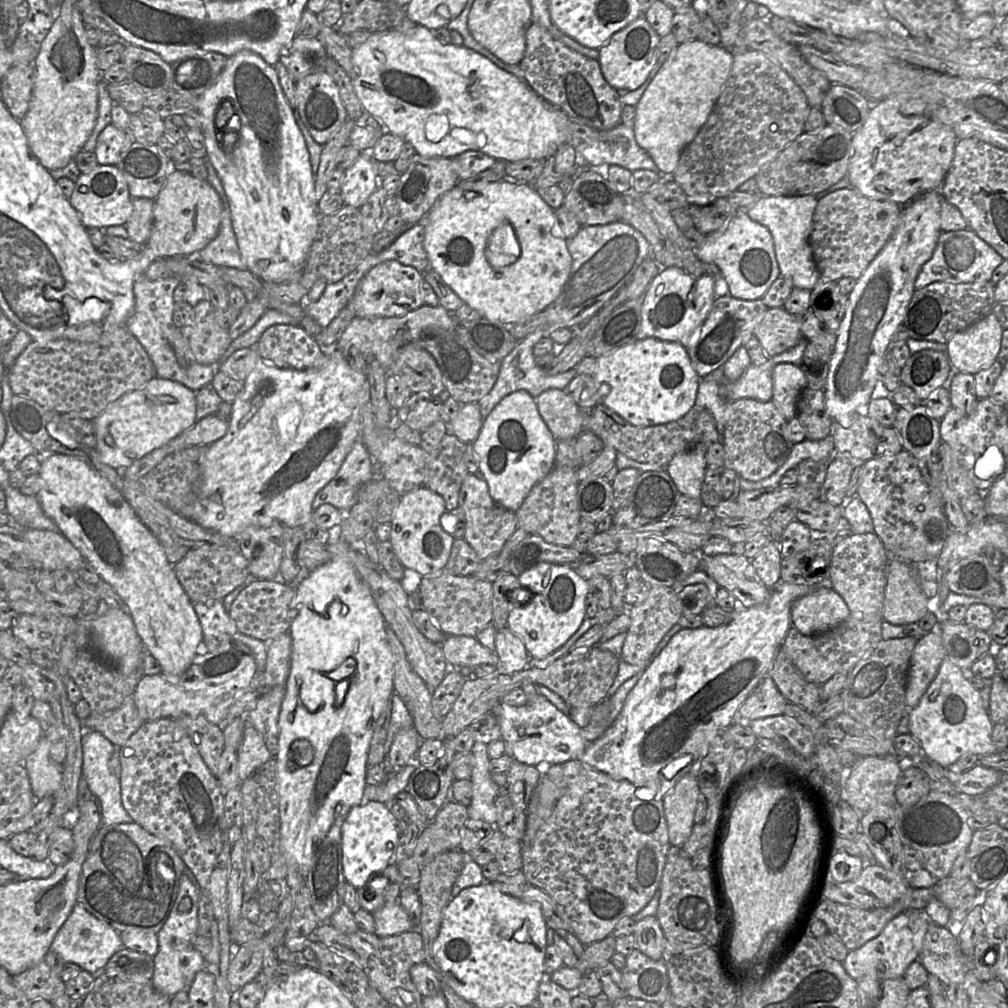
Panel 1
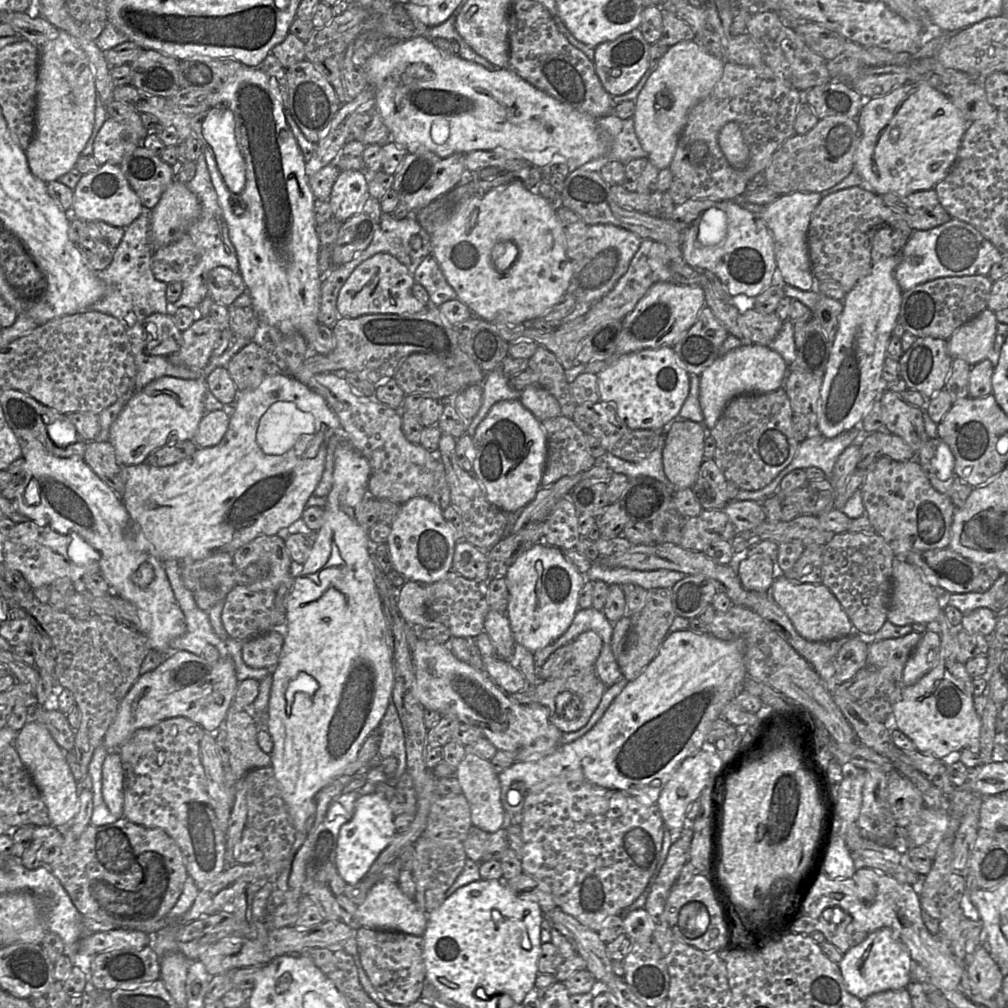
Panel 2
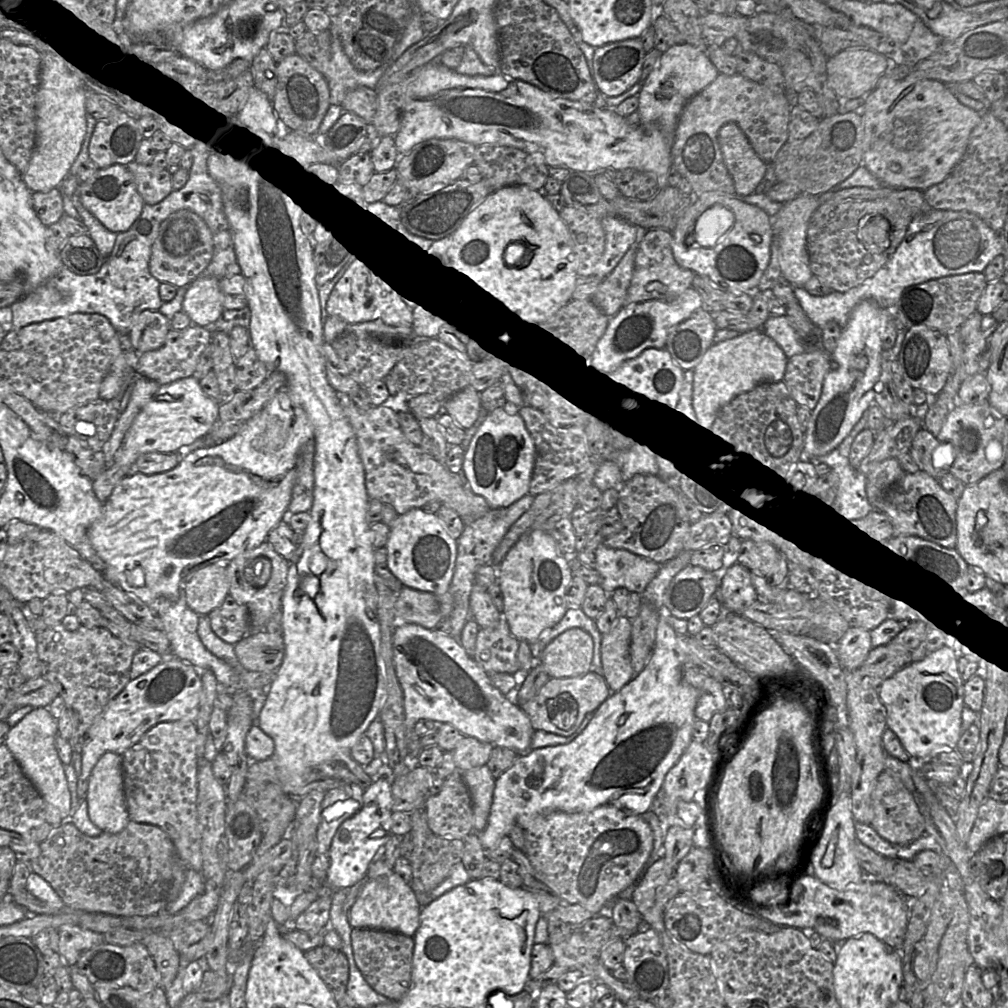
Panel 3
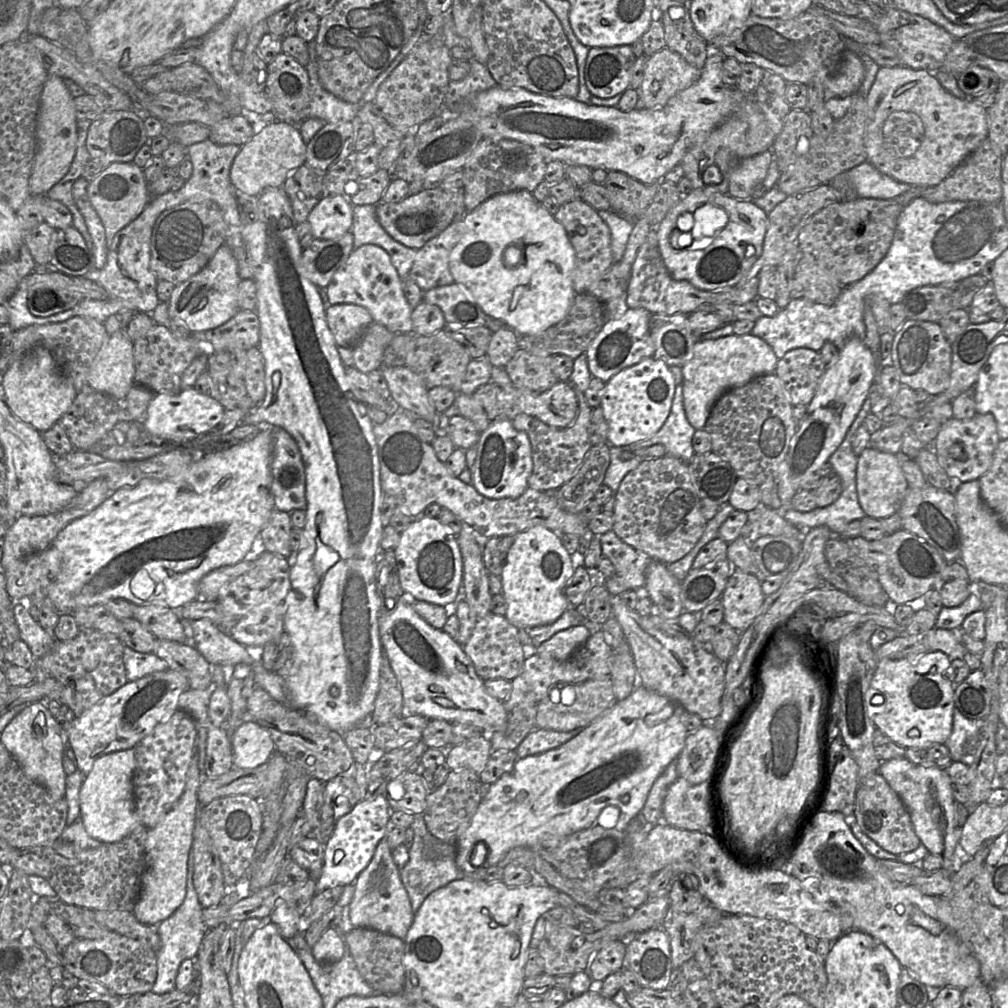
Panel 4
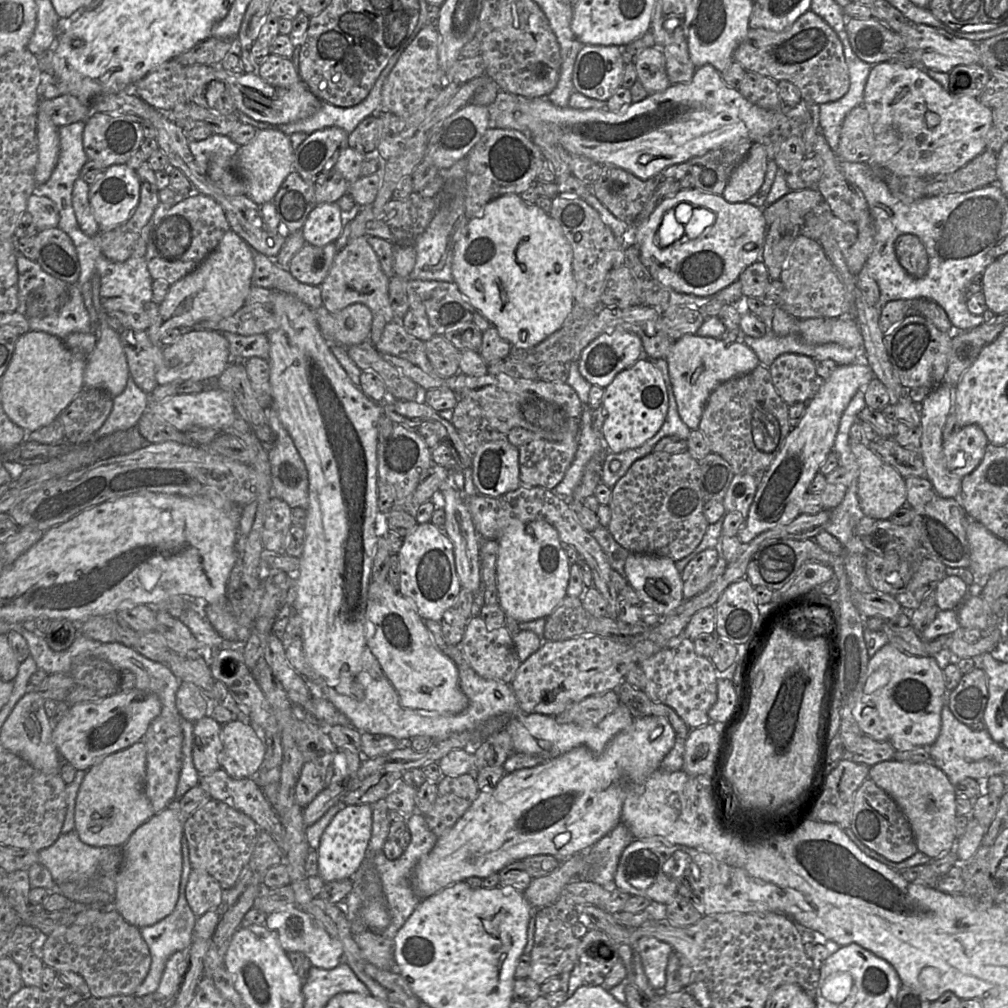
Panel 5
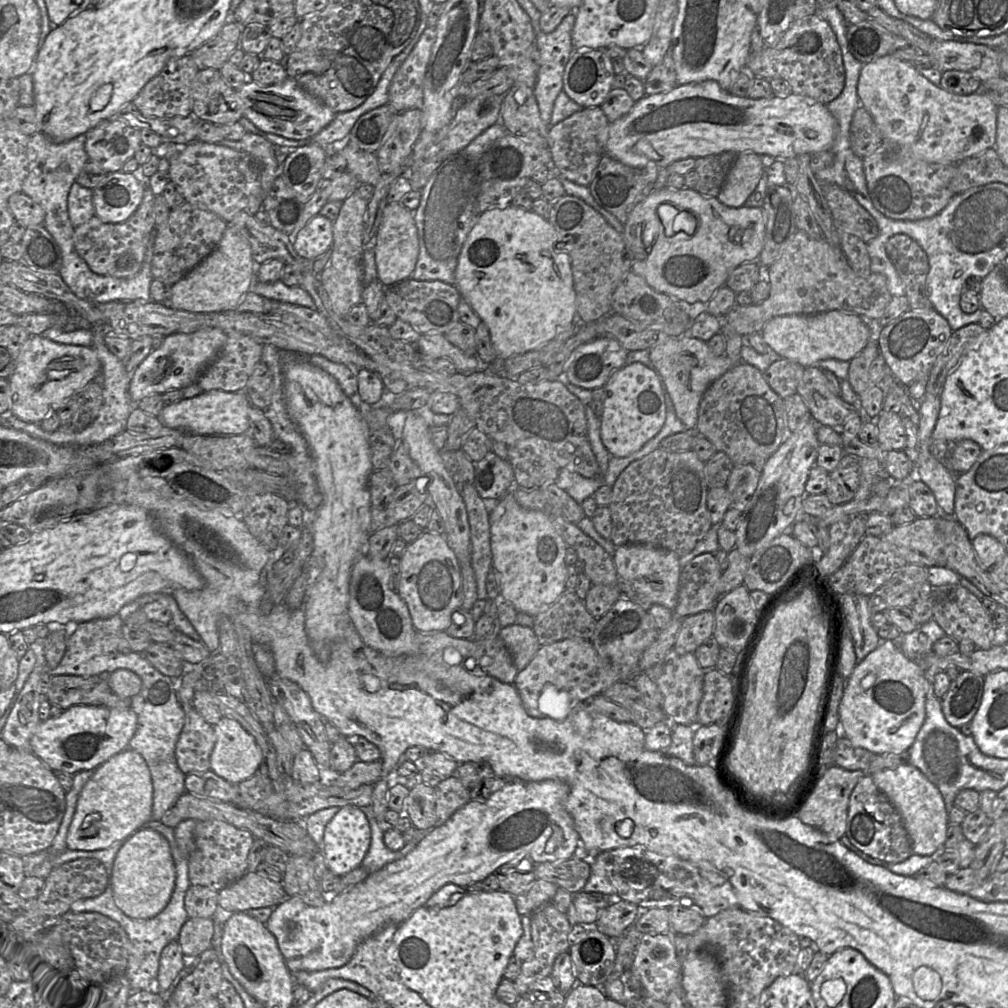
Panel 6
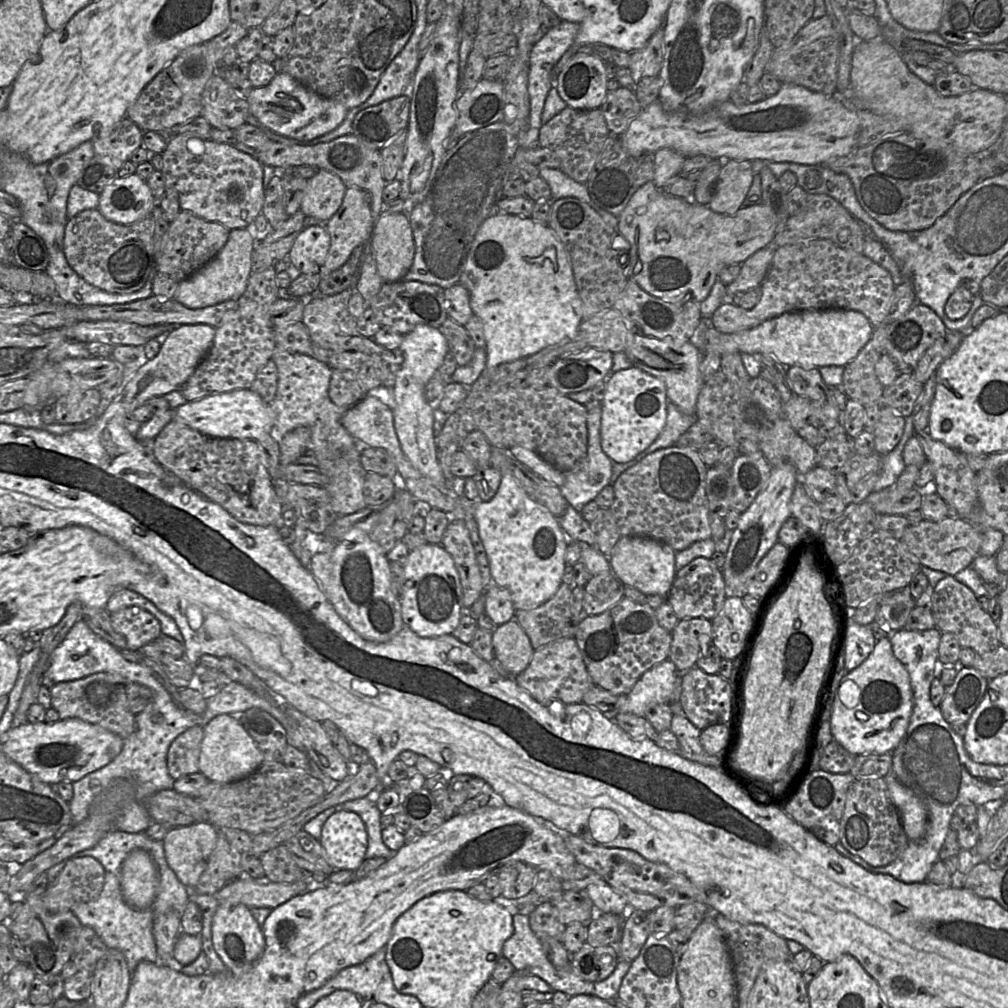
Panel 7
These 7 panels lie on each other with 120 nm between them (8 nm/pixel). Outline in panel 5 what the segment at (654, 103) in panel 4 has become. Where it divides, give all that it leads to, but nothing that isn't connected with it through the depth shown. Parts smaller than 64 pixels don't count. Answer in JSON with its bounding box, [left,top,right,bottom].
[634,47,671,94]

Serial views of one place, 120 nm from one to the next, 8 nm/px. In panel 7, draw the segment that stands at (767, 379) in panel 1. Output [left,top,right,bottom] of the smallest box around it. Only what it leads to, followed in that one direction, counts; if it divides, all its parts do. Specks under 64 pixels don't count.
[624,334,705,416]

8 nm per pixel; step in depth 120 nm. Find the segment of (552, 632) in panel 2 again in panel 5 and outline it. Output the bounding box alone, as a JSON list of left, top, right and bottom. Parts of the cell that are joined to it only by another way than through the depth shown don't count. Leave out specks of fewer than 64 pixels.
[497,520,570,622]

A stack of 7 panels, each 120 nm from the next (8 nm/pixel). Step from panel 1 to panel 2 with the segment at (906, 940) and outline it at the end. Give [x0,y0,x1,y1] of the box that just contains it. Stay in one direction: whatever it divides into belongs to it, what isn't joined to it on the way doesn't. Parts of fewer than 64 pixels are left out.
[838,928,912,1001]

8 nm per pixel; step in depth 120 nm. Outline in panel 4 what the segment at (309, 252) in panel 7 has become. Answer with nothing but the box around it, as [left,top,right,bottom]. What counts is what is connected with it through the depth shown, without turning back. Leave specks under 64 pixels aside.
[307,194,353,239]

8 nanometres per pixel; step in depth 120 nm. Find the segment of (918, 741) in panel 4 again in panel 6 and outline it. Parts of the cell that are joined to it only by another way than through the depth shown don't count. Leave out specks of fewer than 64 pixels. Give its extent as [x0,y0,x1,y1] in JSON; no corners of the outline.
[839,640,928,755]

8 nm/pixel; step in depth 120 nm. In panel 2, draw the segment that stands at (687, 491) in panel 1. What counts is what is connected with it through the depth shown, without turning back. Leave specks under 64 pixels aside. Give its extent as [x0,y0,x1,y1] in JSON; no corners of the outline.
[662,420,705,491]

